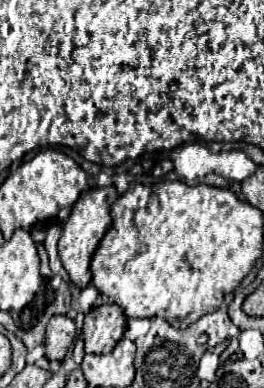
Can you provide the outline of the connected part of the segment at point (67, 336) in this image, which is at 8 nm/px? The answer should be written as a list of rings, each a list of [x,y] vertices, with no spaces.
[[[53,316],[47,326],[47,338],[45,338],[45,356],[49,360],[61,362],[67,354],[67,350],[73,346],[75,340],[75,322],[69,316]]]

